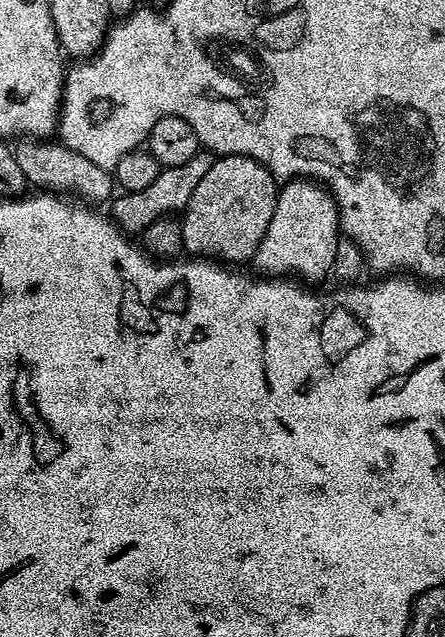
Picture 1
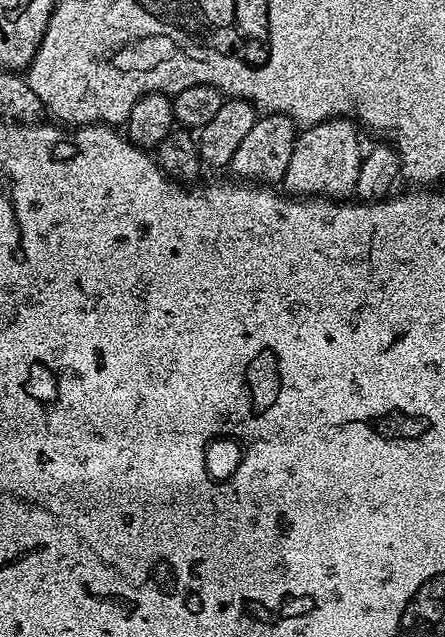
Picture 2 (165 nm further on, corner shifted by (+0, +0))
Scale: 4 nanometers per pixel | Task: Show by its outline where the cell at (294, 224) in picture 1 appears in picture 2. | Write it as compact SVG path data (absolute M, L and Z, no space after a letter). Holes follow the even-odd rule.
M348 118L324 120L321 124L305 127L303 131L297 135L294 154L290 154L290 166L286 166L286 174L282 181L283 191L296 198L351 197L356 191L356 183L358 182L362 159L360 136L356 133L355 127L357 128L357 125Z

